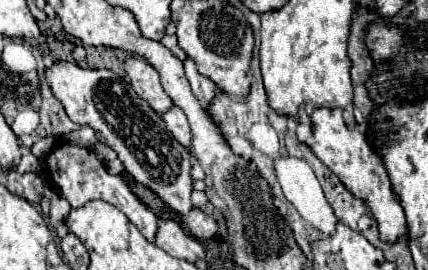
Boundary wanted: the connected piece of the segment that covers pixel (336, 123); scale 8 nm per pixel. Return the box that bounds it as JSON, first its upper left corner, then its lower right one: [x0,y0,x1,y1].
[298,108,406,242]

